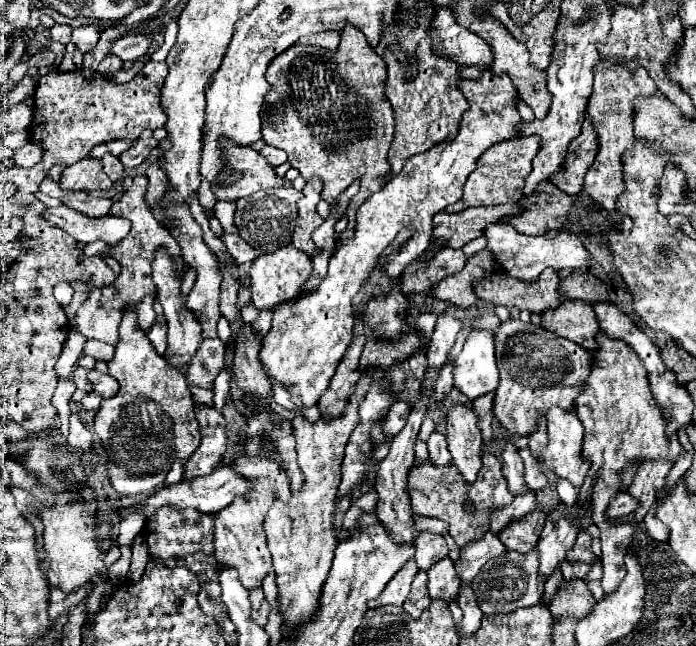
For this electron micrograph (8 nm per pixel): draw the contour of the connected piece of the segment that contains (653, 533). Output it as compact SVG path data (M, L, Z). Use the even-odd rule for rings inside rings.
M656 500L655 503L650 507L647 515L644 519L644 524L647 530L648 535L654 540L659 542L667 542L669 538L669 528L662 524L655 513L658 507L659 501Z

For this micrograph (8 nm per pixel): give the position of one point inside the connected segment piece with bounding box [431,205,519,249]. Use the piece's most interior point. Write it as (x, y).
(455, 230)

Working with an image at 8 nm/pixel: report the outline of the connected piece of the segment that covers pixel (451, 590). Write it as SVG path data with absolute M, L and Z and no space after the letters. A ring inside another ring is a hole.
M441 559L439 563L435 563L429 571L429 595L431 599L443 599L447 603L455 601L459 595L459 587L461 587L461 579L455 573L455 567L451 563L451 559Z

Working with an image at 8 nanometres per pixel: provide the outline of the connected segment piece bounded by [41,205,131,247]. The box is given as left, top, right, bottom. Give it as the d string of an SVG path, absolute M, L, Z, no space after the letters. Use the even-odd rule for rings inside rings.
M65 205L59 207L47 207L41 217L49 221L53 227L65 231L67 235L75 237L81 243L91 243L91 241L105 241L107 245L115 247L127 233L131 223L123 217L101 217L101 219L91 219L85 217Z

